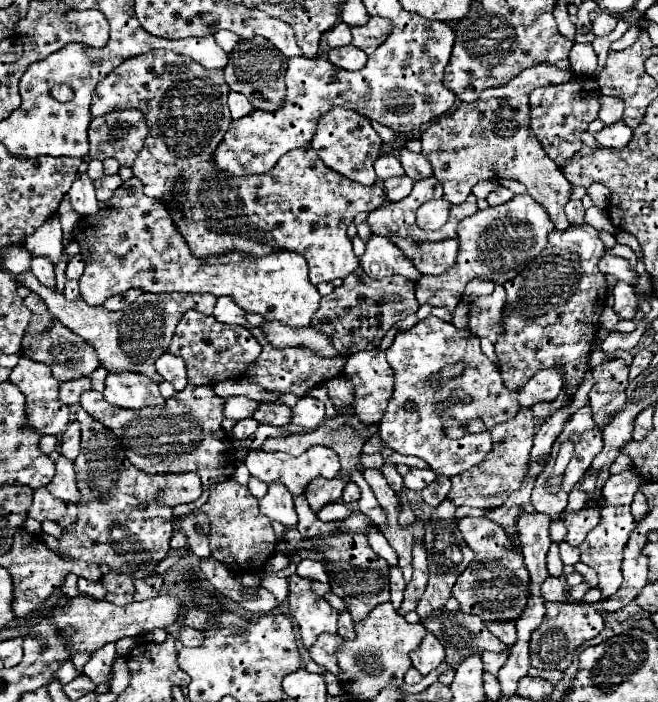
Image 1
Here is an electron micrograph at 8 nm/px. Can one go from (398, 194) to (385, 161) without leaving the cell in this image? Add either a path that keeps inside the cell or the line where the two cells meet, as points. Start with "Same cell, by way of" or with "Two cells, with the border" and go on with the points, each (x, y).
Two cells, with the border (381, 183), (385, 182), (386, 180), (390, 180), (391, 177), (400, 177), (405, 174)

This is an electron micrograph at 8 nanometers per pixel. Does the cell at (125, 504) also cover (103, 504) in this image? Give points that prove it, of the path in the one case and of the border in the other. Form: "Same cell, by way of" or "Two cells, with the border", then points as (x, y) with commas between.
Same cell, by way of (113, 507)

